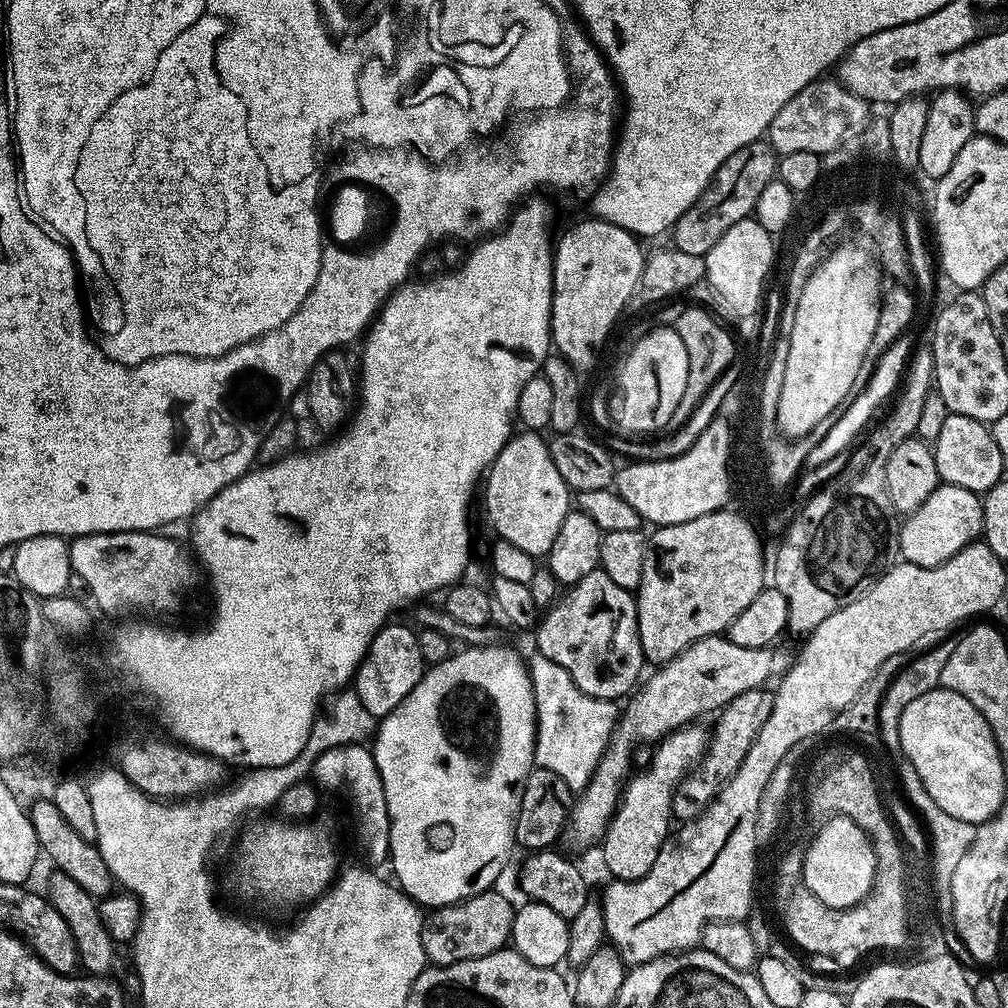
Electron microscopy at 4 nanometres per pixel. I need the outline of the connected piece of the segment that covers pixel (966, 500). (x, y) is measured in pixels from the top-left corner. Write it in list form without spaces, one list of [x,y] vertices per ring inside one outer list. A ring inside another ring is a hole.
[[[940,483],[934,490],[934,494],[930,494],[930,498],[926,498],[926,502],[922,502],[922,506],[918,506],[918,510],[907,513],[905,520],[908,521],[903,521],[900,524],[900,556],[907,563],[927,568],[933,568],[950,558],[954,558],[954,554],[958,554],[958,550],[973,543],[983,533],[980,501],[981,497],[977,493],[966,490],[962,486]]]

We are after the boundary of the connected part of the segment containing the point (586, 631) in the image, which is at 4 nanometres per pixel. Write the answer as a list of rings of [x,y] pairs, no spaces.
[[[600,567],[571,585],[543,616],[544,621],[536,628],[535,651],[568,671],[578,689],[595,699],[620,702],[641,683],[640,671],[646,668],[646,661],[638,634],[636,597],[622,586],[617,586],[610,574],[603,572]]]

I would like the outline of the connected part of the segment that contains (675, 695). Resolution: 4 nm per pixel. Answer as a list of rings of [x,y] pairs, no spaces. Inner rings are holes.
[[[721,634],[698,638],[698,642],[686,646],[686,650],[668,663],[659,665],[653,671],[656,673],[649,680],[647,677],[623,705],[596,772],[572,805],[566,829],[567,839],[572,839],[580,850],[603,841],[604,831],[620,805],[620,794],[633,771],[632,754],[637,745],[659,742],[676,729],[697,721],[703,712],[719,713],[720,709],[738,698],[738,694],[764,688],[771,676],[783,676],[789,663],[790,656],[780,646],[747,648],[738,646],[727,635]]]

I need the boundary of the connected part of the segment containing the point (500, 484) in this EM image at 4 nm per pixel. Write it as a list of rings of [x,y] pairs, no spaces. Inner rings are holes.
[[[520,430],[511,436],[494,458],[492,467],[488,469],[483,488],[485,487],[484,512],[496,531],[495,535],[514,546],[519,546],[521,550],[526,550],[526,554],[544,558],[552,551],[554,538],[558,538],[558,529],[570,511],[570,489],[562,474],[558,474],[554,458],[550,458],[548,440],[540,436],[543,435],[536,430]]]

